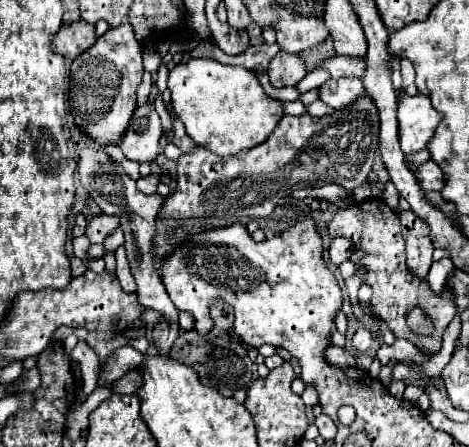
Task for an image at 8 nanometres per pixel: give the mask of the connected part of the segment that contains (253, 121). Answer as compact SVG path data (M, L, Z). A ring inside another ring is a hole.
M189 59L169 71L167 87L175 115L185 123L187 135L215 155L227 157L263 143L283 117L281 103L269 99L257 77L245 67L223 65L215 59Z

